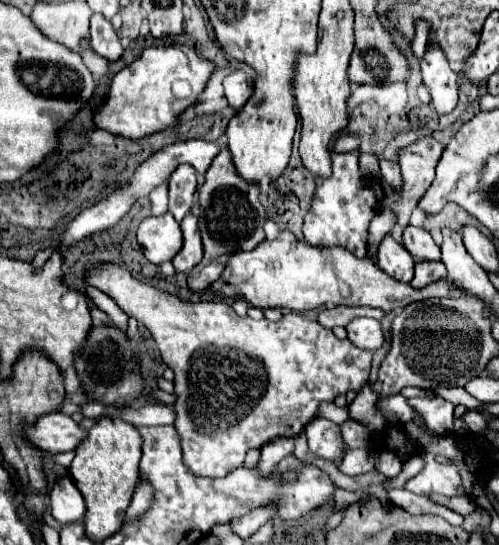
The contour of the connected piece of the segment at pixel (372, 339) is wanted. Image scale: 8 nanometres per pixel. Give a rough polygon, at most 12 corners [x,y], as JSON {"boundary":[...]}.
{"boundary":[[357,317],[347,327],[359,349],[377,351],[385,343],[381,323]]}

